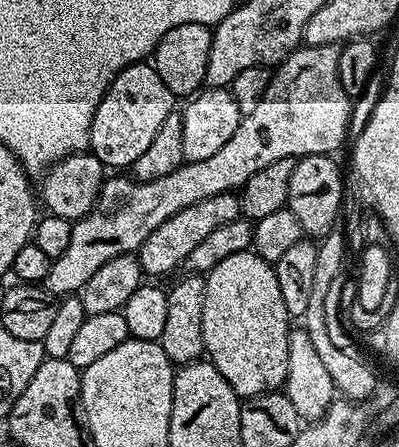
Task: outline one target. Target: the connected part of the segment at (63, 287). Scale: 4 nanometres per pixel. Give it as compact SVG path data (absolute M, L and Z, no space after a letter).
M337 44L310 47L301 45L275 68L271 81L268 82L266 93L262 93L262 101L258 101L254 113L243 116L234 129L234 137L214 153L214 157L206 157L206 161L185 162L174 173L166 173L157 179L142 179L127 177L128 179L105 178L100 195L95 205L86 217L75 220L72 225L70 245L66 253L53 259L52 268L44 278L43 286L51 291L53 296L68 297L79 292L110 261L119 255L131 255L139 252L140 246L162 225L162 221L170 221L174 213L186 209L190 205L200 203L215 195L226 195L243 188L244 182L258 169L266 169L266 165L274 165L279 159L301 159L303 155L332 155L344 143L348 135L348 122L352 119L353 100L342 89L338 77L338 57L340 47Z

